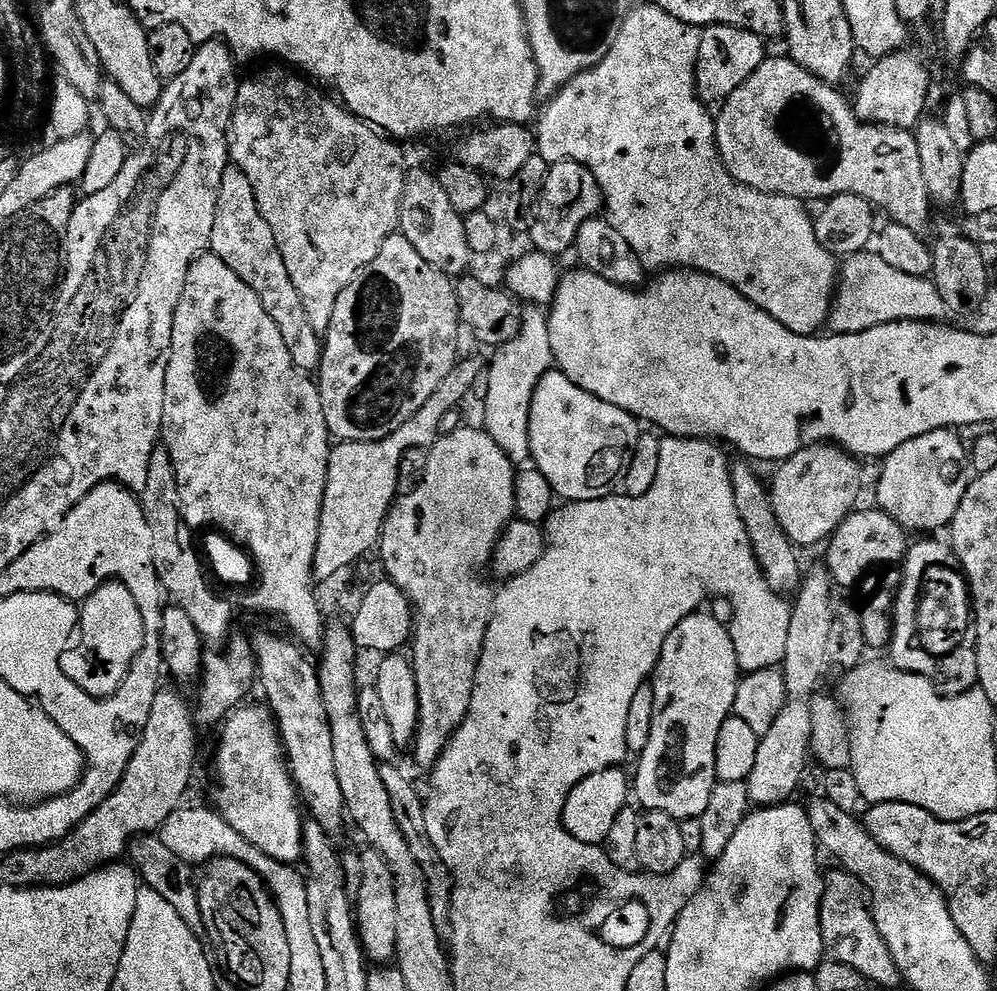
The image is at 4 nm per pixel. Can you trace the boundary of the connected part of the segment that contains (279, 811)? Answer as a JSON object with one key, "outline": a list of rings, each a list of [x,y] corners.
{"outline":[[[264,704],[241,705],[229,713],[221,730],[216,754],[215,809],[264,854],[276,861],[297,863],[303,857],[304,816],[271,709]]]}

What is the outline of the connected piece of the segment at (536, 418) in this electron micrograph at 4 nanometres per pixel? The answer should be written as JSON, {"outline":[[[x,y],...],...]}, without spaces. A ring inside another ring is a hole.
{"outline":[[[559,370],[547,372],[538,382],[538,390],[534,392],[534,402],[530,406],[529,418],[529,450],[531,463],[549,482],[555,495],[561,501],[597,500],[609,495],[612,488],[624,476],[628,464],[634,458],[635,447],[642,433],[641,421],[618,406],[610,406],[610,402],[602,402],[594,394],[582,390],[566,374]]]}

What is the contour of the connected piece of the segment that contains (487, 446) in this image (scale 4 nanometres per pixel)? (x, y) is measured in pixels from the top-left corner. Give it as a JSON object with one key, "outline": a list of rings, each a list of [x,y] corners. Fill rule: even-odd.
{"outline":[[[461,426],[448,436],[441,436],[427,456],[428,465],[424,468],[420,485],[405,496],[404,493],[397,495],[388,517],[384,519],[378,545],[380,560],[384,563],[383,575],[394,586],[398,586],[398,590],[402,590],[414,609],[410,659],[416,675],[420,707],[414,749],[416,760],[424,770],[431,769],[436,763],[448,741],[460,729],[460,723],[468,717],[478,662],[492,617],[494,588],[488,585],[486,573],[504,527],[514,518],[515,480],[518,473],[511,458],[480,426]]]}

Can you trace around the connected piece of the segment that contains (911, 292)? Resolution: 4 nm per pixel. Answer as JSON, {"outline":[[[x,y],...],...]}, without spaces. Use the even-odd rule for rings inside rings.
{"outline":[[[865,250],[849,256],[843,261],[838,272],[836,295],[832,301],[832,314],[827,327],[833,333],[861,332],[874,326],[889,324],[892,320],[931,320],[945,319],[946,307],[942,295],[933,281],[923,276],[902,274],[877,256],[875,251]],[[888,304],[888,308],[886,305]],[[924,304],[924,308],[919,308]]]}

